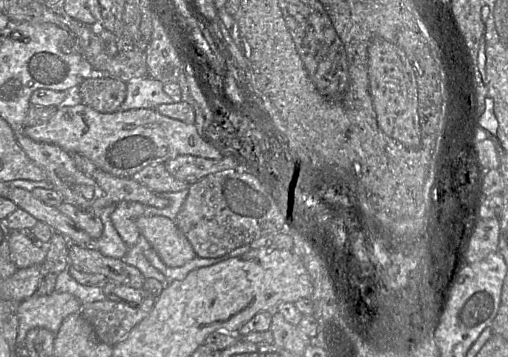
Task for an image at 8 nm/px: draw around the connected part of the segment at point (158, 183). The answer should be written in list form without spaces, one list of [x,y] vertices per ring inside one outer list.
[[[163,163],[149,165],[136,172],[131,178],[154,193],[177,192],[188,188],[187,182],[176,179]]]

